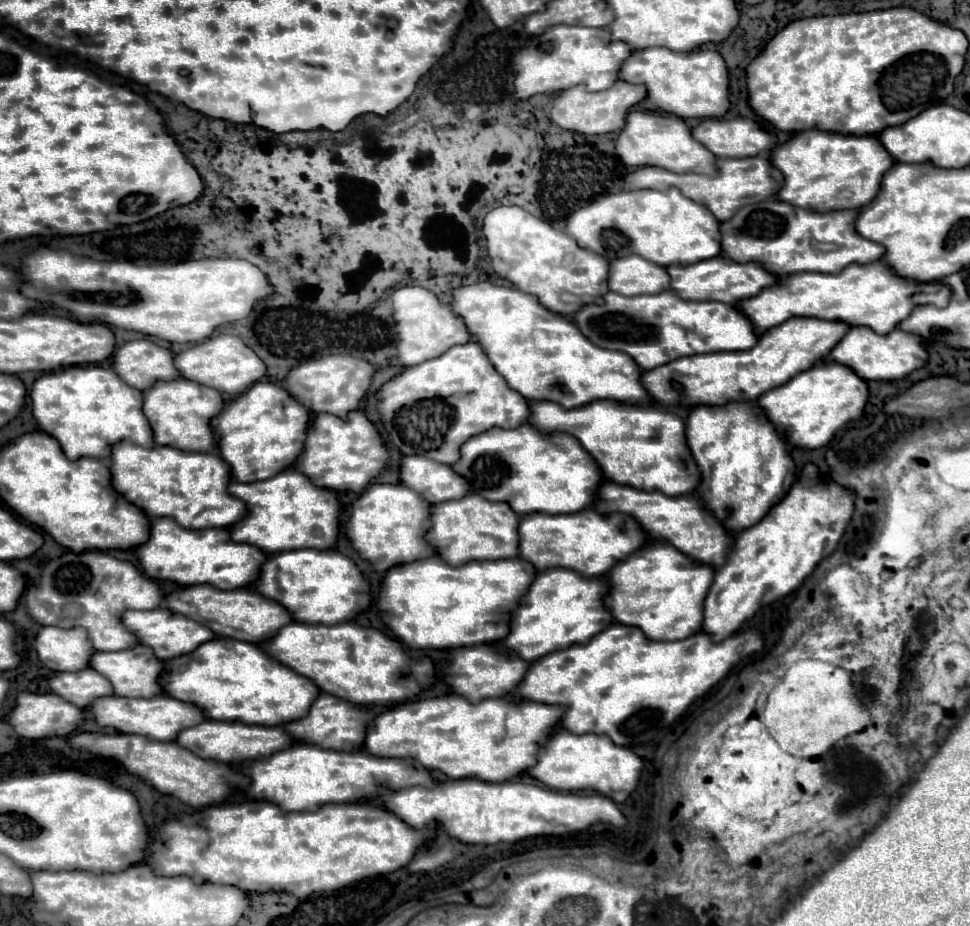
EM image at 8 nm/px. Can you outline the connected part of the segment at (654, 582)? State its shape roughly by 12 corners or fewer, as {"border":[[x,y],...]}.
{"border":[[652,542],[608,572],[650,638],[702,630],[712,566]]}

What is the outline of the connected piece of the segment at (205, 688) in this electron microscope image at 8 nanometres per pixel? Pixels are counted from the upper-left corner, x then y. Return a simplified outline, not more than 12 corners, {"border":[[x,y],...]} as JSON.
{"border":[[214,638],[162,688],[210,720],[284,726],[320,694],[258,644]]}

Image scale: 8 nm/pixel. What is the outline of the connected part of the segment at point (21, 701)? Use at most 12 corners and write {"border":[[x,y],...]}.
{"border":[[20,692],[10,722],[24,738],[68,736],[84,710]]}

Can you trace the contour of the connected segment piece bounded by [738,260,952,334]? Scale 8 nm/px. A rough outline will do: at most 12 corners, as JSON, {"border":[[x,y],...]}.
{"border":[[884,260],[798,272],[740,302],[758,334],[790,316],[892,332],[942,282]]}

